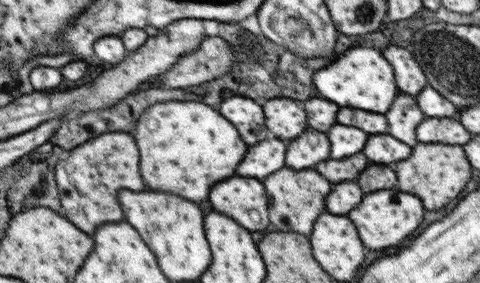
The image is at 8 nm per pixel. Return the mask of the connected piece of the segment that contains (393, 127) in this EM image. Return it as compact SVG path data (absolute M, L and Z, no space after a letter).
M399 94L385 116L389 120L389 134L391 136L395 136L397 140L401 140L409 146L417 144L415 128L425 120L425 116L421 114L415 98Z

